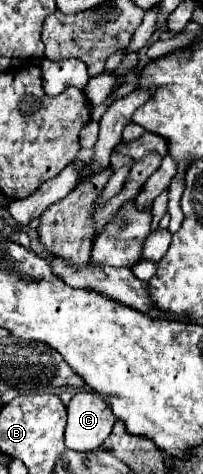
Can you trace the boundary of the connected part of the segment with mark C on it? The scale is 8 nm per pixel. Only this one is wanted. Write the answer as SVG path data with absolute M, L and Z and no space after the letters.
M76 392L66 410L66 446L82 452L84 456L98 448L110 436L116 422L110 404L102 394L96 392Z

